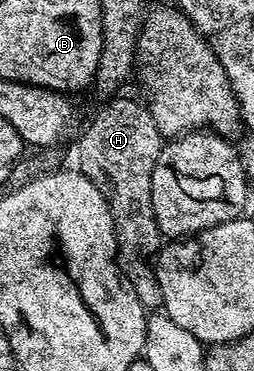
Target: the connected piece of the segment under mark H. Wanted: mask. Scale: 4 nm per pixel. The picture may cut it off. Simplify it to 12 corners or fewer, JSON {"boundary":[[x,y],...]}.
{"boundary":[[118,99],[78,140],[76,168],[108,202],[118,265],[162,308],[164,237],[152,174],[164,137]]}

